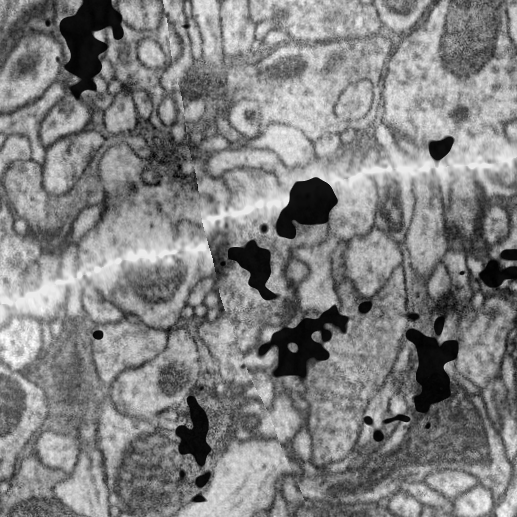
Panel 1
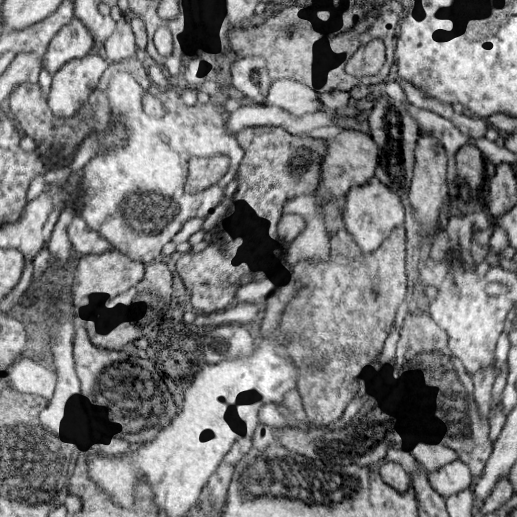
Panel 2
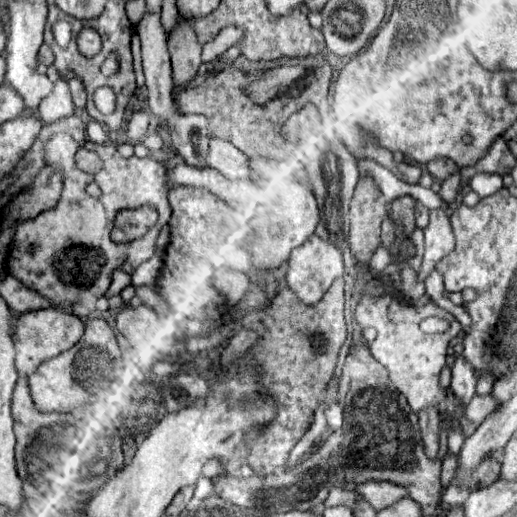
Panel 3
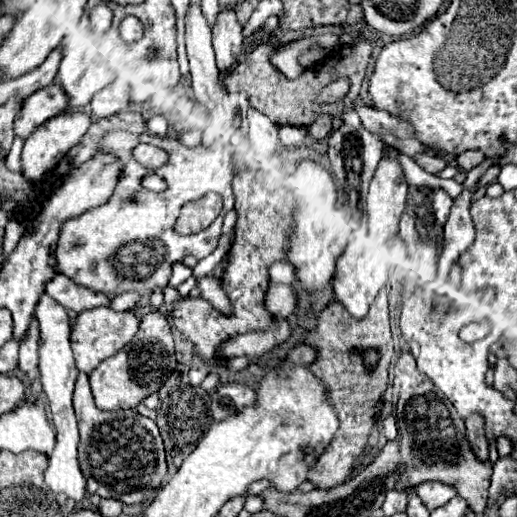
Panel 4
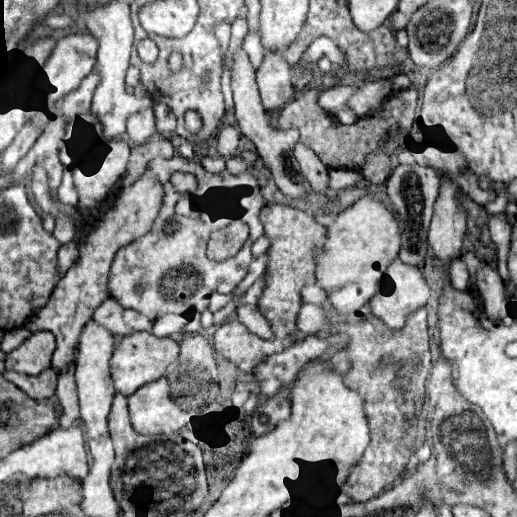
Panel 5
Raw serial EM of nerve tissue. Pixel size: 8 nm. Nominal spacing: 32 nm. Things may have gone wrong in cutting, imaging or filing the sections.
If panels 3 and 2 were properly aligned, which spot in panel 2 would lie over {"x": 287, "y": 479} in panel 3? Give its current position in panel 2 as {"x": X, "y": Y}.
{"x": 347, "y": 432}

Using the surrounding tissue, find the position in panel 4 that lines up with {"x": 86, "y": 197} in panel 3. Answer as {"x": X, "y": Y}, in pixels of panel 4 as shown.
{"x": 145, "y": 190}

